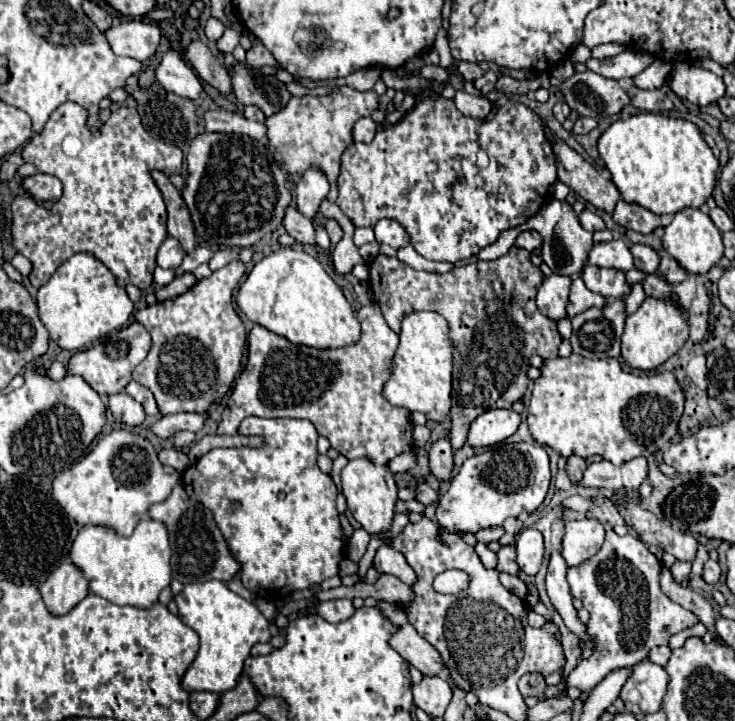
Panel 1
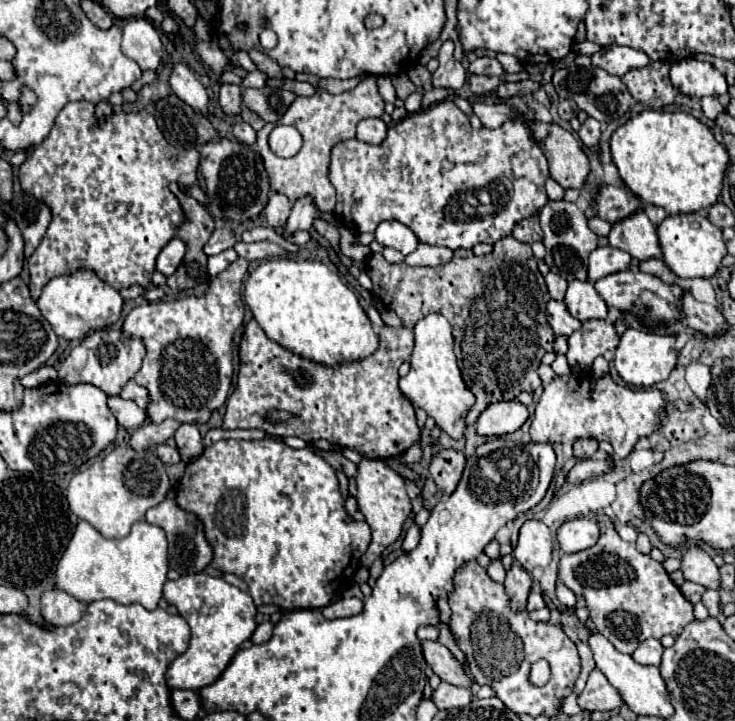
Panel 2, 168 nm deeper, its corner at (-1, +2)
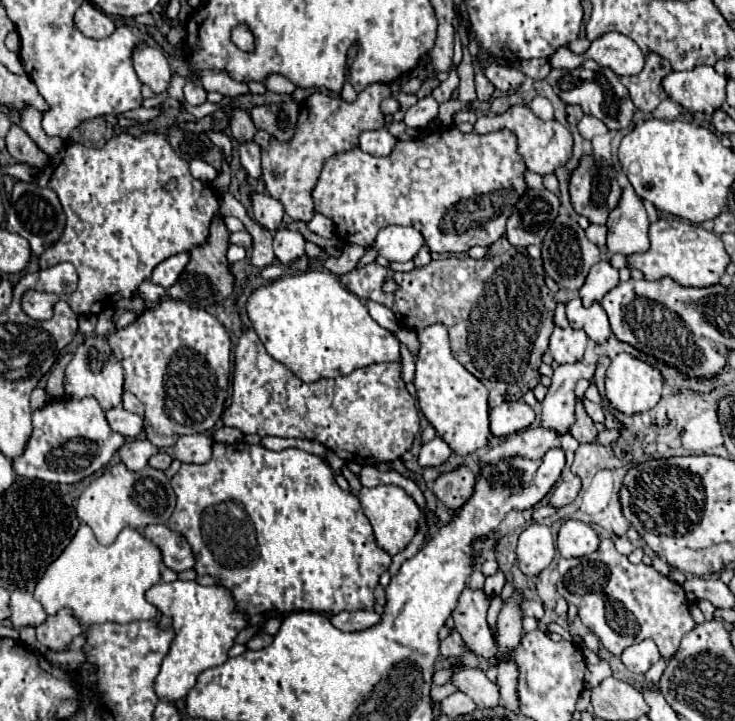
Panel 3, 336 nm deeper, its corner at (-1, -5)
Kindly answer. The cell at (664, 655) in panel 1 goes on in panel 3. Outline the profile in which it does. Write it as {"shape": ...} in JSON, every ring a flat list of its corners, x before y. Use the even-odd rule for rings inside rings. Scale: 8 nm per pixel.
{"shape":[[645,639,643,643,637,643,637,647,627,647,621,655,621,661,627,665,627,669,631,669,631,673,635,675,643,675,649,671,649,667,653,663,659,661,659,653,657,653,657,647,653,641]]}

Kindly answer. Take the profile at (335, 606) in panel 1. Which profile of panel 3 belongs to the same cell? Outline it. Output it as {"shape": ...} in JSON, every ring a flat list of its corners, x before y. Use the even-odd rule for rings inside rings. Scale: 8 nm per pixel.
{"shape":[[341,611,329,619,341,631,361,631,375,625,381,617,375,611]]}

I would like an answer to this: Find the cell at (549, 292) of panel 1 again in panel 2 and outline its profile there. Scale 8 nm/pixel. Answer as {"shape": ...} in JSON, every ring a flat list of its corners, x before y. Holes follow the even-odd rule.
{"shape":[[555,300,547,304,547,322,553,328,555,338,571,336,575,330,581,328,581,322,569,314,569,310,565,308,565,302,555,302]]}

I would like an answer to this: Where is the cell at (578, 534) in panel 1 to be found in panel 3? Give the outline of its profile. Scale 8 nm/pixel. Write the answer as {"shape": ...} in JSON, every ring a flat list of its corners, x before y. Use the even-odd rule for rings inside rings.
{"shape":[[565,521,559,529,557,549,561,557,583,557,599,547,599,537,591,525,581,521]]}

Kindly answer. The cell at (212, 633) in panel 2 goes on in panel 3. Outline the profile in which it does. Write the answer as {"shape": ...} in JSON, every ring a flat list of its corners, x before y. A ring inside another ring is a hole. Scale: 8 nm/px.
{"shape":[[177,579,173,583,157,583,145,597,163,615,173,617,175,639,155,677,155,693,161,701,175,703,177,699,185,699,201,671,225,663,227,651,235,645,237,633,249,625,249,617,237,607,231,591,221,585,203,587,197,581]]}

